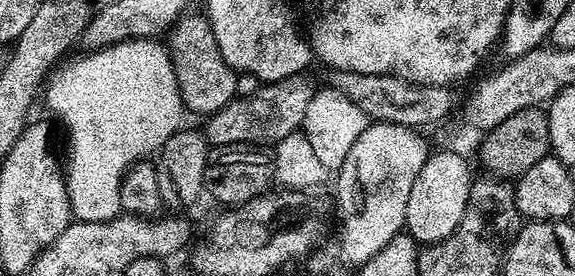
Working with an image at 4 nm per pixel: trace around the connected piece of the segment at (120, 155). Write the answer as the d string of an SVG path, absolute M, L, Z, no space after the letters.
M132 38L82 54L86 55L49 76L44 95L46 91L47 109L66 126L70 152L66 159L64 155L64 174L73 218L84 223L106 223L123 214L120 191L126 172L133 164L161 151L165 142L183 126L184 108L169 50L153 38Z

